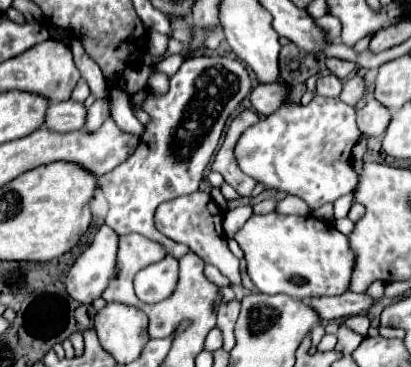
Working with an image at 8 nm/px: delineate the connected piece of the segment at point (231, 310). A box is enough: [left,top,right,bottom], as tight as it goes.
[217,299,241,351]

